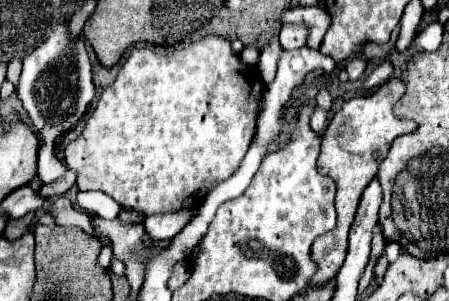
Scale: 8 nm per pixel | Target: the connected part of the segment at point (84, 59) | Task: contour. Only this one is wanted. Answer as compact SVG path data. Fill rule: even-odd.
M58 23L46 41L42 41L26 59L16 87L18 97L28 111L32 125L44 141L38 153L38 177L44 183L52 183L64 175L66 167L54 157L54 143L60 135L68 133L86 113L90 101L94 99L92 65L86 53L86 43L82 37L72 37L68 23Z

